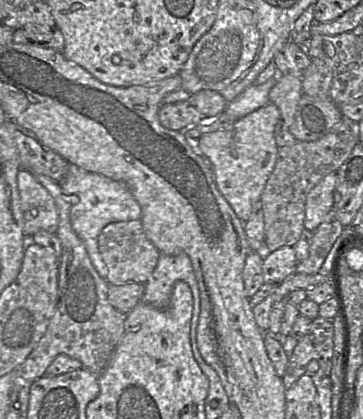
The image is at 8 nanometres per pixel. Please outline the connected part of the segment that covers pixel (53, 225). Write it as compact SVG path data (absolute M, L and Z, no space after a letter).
M26 169L18 172L17 187L24 218L24 235L33 236L38 231L57 233L58 210L46 188Z

